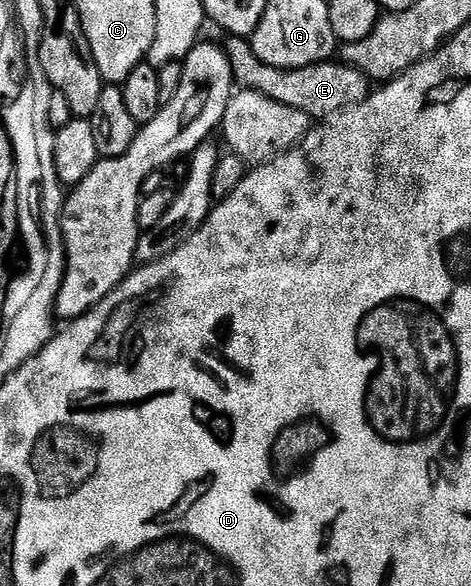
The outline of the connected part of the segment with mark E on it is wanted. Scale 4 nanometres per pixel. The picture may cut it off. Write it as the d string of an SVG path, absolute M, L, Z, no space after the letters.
M231 37L226 41L228 43L225 43L225 50L231 66L231 78L242 90L256 91L273 101L281 101L281 105L297 109L313 121L326 121L334 115L361 105L361 101L365 101L373 90L372 80L359 68L342 61L314 63L296 71L286 71L280 67L265 65L265 61L257 57L246 38Z

